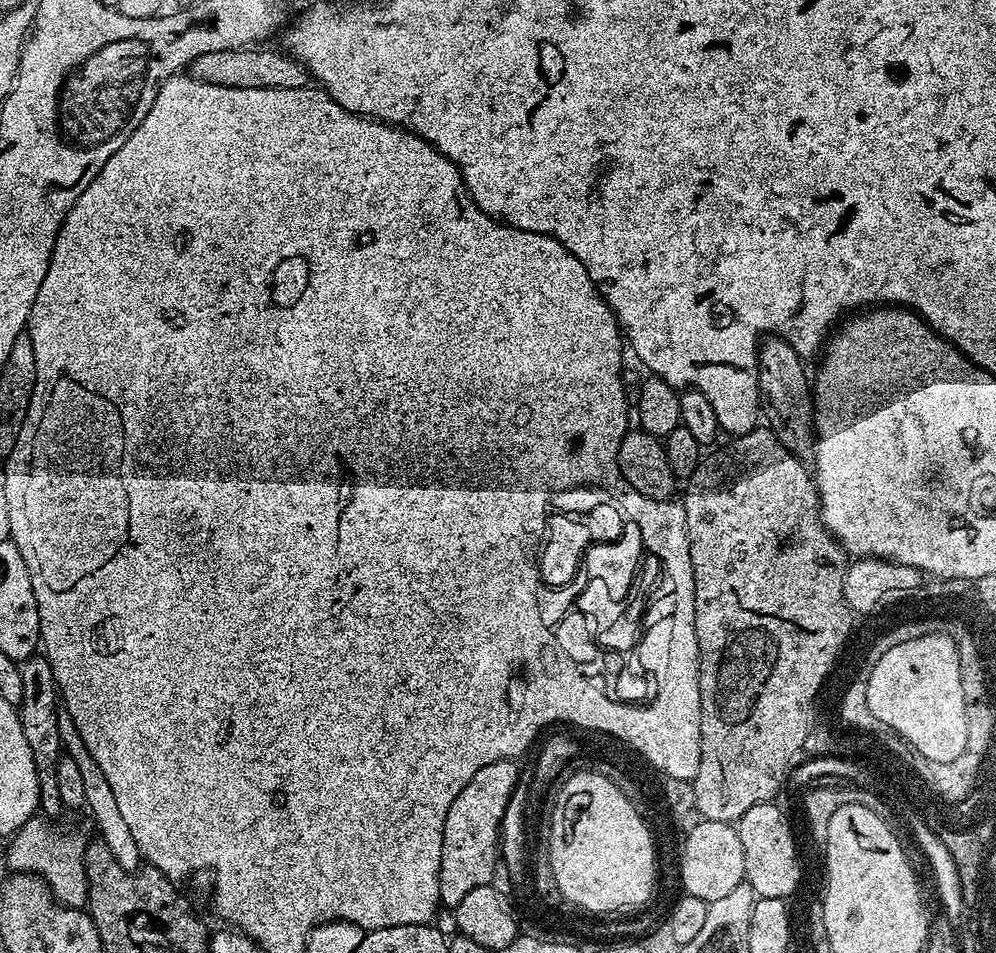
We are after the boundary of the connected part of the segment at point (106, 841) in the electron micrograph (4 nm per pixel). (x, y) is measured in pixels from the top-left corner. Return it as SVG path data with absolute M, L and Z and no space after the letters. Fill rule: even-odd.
M59 711L58 732L61 747L65 755L69 756L72 761L77 763L78 771L81 773L82 783L85 789L85 809L94 817L94 824L100 834L99 839L102 844L110 850L110 854L114 856L114 860L127 872L137 871L142 864L142 857L138 850L137 843L134 840L130 828L123 821L122 814L119 813L118 802L114 799L114 792L110 788L110 784L106 781L106 776L99 769L94 758L90 757L90 752L86 750L85 743L82 742L81 735L78 734L77 727L74 726L73 719L70 718L68 712Z

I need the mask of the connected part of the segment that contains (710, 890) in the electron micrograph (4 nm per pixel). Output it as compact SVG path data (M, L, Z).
M704 820L701 825L689 827L686 834L684 849L680 852L680 884L687 895L711 902L745 883L742 838L732 824Z

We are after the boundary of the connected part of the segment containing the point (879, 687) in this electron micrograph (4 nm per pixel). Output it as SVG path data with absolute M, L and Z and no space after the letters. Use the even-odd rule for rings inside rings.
M932 630L927 636L885 649L870 673L866 701L870 712L880 722L884 722L892 732L898 733L911 748L926 758L934 758L935 762L953 762L966 748L966 702L962 690L959 650L951 635L943 636Z

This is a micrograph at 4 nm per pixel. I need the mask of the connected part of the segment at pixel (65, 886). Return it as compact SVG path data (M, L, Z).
M41 815L31 816L7 841L8 864L12 872L30 872L48 883L52 895L67 908L84 908L88 902L88 879L84 865L86 839L80 832L59 828Z

